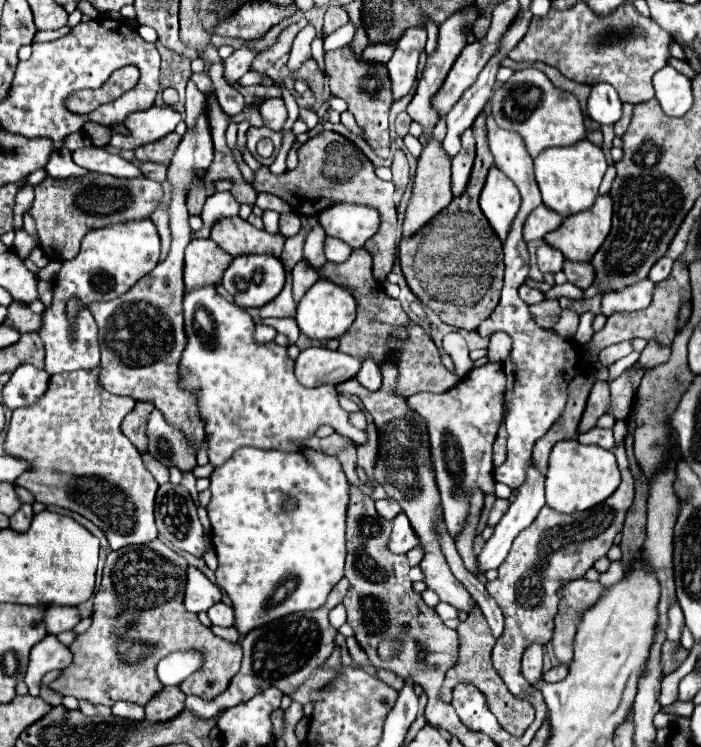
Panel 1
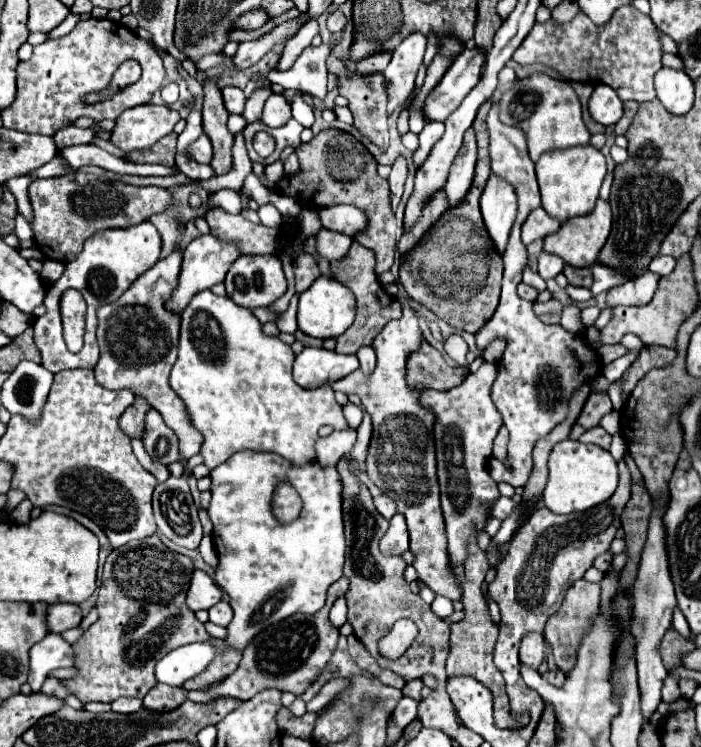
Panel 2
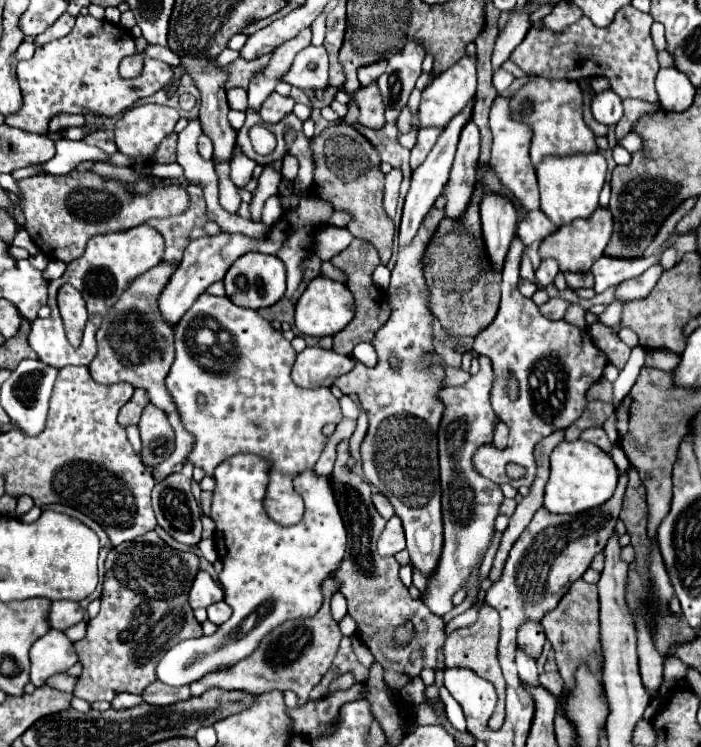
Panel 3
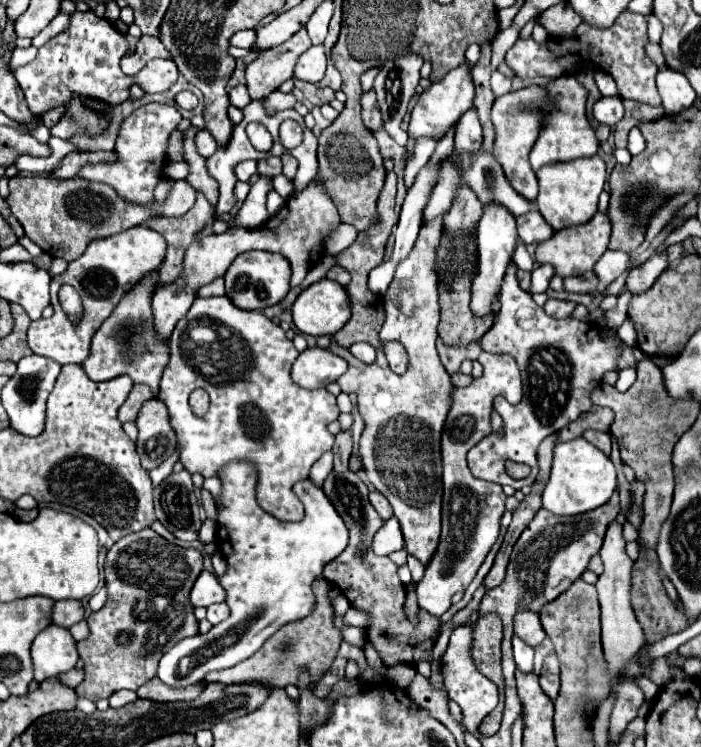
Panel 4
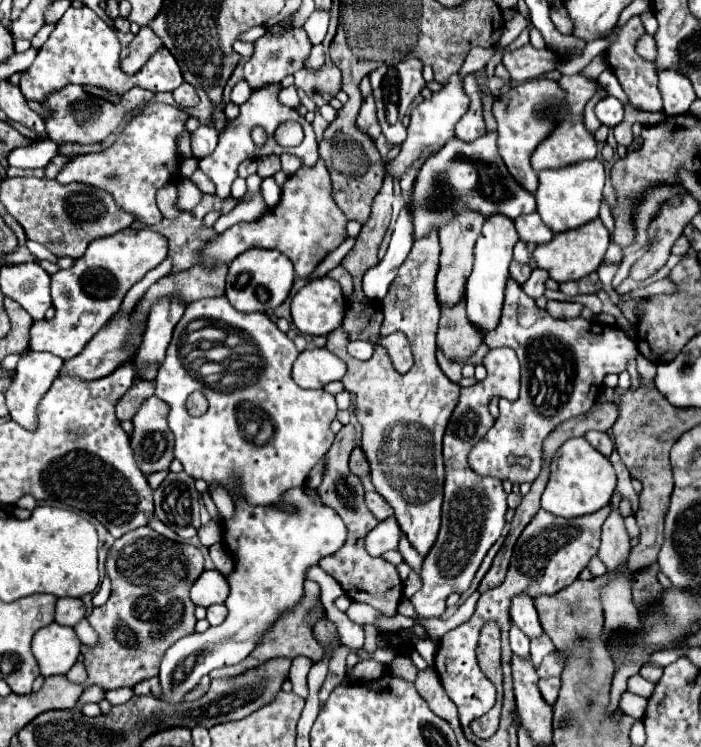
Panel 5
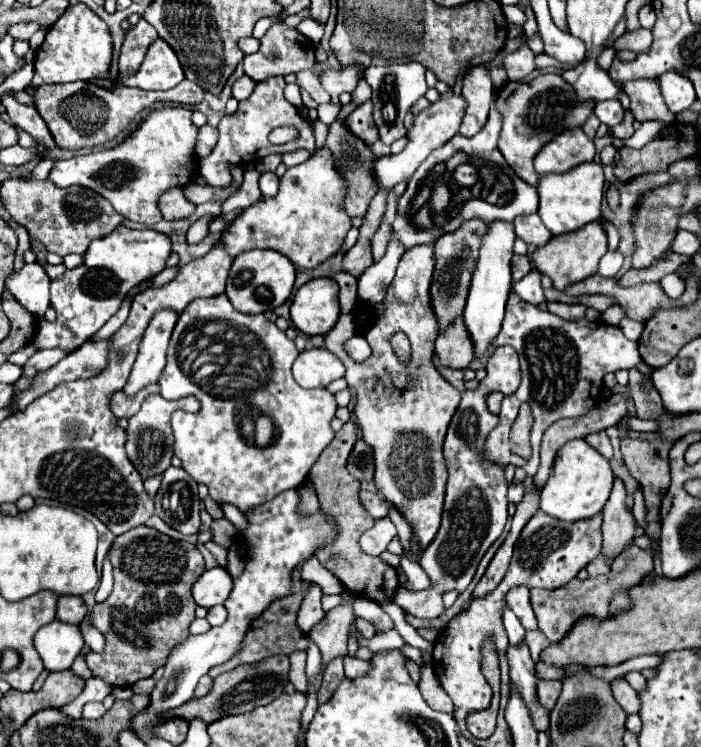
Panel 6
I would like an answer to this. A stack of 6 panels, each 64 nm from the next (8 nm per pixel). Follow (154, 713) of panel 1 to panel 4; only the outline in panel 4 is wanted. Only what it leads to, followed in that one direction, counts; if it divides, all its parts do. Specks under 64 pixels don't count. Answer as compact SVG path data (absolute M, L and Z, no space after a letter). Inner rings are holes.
M158 678L146 682L142 688L138 688L138 696L146 700L156 700L156 702L178 702L178 700L192 700L202 692L202 686L190 686L190 688L168 688L162 684Z

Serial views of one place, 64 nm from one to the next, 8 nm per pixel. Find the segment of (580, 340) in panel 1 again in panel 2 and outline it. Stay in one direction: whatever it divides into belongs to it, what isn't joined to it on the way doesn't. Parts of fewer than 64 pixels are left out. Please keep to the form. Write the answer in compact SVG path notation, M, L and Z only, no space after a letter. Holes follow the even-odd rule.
M584 308L582 312L580 312L580 318L582 318L582 330L578 332L580 336L586 336L586 330L590 328L590 326L594 326L594 320L598 318L598 314L600 314L600 310L598 308Z

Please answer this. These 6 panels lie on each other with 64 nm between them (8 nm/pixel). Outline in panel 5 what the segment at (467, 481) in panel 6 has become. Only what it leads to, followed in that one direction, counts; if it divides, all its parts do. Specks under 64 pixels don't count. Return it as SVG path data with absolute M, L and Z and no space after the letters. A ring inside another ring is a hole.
M512 348L488 350L482 360L486 368L486 378L470 388L460 388L460 400L450 416L444 434L444 504L442 504L442 528L438 540L434 542L430 554L424 558L422 566L422 588L410 598L420 616L438 616L446 610L446 598L452 592L466 592L478 566L482 564L486 552L500 538L506 524L504 514L506 492L502 482L496 478L476 476L468 466L468 452L482 436L492 428L494 418L490 416L488 404L494 396L516 400L520 392L520 364Z

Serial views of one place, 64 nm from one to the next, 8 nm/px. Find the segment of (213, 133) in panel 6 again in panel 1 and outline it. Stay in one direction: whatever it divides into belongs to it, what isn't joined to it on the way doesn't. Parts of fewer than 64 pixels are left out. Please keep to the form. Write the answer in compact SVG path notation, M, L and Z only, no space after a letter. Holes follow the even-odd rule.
M204 92L204 103L192 128L182 136L178 150L168 166L168 182L172 186L172 200L168 208L172 246L164 262L160 262L150 274L140 278L136 286L124 296L110 302L90 304L90 312L98 324L98 338L102 348L100 384L118 396L130 396L134 400L152 400L164 418L180 428L190 442L202 446L204 422L198 412L196 394L180 386L180 356L186 348L184 332L184 250L190 244L190 226L186 210L186 192L196 172L206 170L212 164L212 136L208 124L207 100L210 92Z

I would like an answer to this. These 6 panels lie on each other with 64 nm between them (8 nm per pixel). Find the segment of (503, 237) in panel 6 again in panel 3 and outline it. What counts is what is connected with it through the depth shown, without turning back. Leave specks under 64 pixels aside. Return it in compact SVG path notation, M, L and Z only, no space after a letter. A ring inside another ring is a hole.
M484 192L480 202L482 216L482 232L488 250L488 258L494 270L502 270L504 256L510 248L510 242L516 234L518 212L512 200L504 200L504 196L496 196L496 192Z

